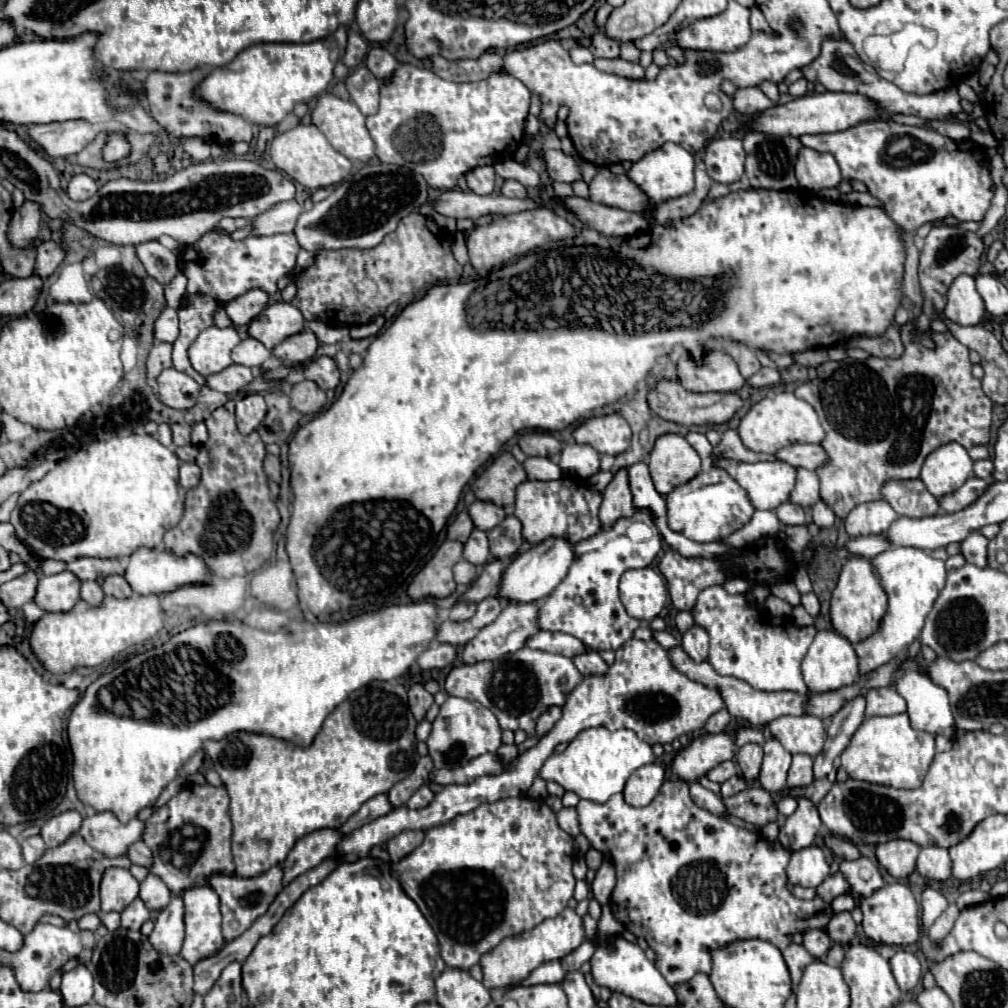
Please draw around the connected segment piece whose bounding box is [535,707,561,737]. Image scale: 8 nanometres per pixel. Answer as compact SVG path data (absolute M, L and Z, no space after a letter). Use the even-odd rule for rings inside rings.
M549 707L539 719L537 719L537 735L541 737L541 735L545 735L557 721L559 721L559 717L561 717L561 707Z

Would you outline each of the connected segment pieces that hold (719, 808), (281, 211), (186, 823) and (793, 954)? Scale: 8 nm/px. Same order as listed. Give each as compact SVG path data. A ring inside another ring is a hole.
M691 783L691 785L689 785L689 793L691 793L691 799L693 799L699 807L711 811L713 815L725 815L725 807L723 807L721 795L715 795L715 793L703 789L699 783Z
M297 201L277 203L269 211L265 211L263 215L257 215L253 219L253 233L255 235L291 233L295 229L295 223L301 213L303 213L303 207Z
M189 785L181 789L167 805L159 807L145 821L143 841L153 853L149 871L161 877L173 895L203 885L211 875L231 875L235 865L231 859L231 819L225 787Z
M791 943L791 945L783 951L783 959L785 959L787 969L789 969L789 973L791 973L791 983L793 983L793 987L797 987L797 983L801 981L805 967L815 961L815 959L807 953L805 947L795 945L795 943Z

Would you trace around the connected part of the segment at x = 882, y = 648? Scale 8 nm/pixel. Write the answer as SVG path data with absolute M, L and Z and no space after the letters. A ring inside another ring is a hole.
M891 547L873 557L873 565L883 583L883 589L889 595L889 609L881 619L877 631L855 645L861 675L879 669L891 659L897 659L907 653L909 645L919 637L923 629L923 619L931 611L939 591L945 587L947 581L945 563L917 547Z

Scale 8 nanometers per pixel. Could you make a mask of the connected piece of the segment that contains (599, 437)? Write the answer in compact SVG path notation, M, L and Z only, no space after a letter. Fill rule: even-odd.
M611 413L587 419L573 431L573 437L577 443L589 443L599 453L619 455L631 443L631 427L623 415Z

